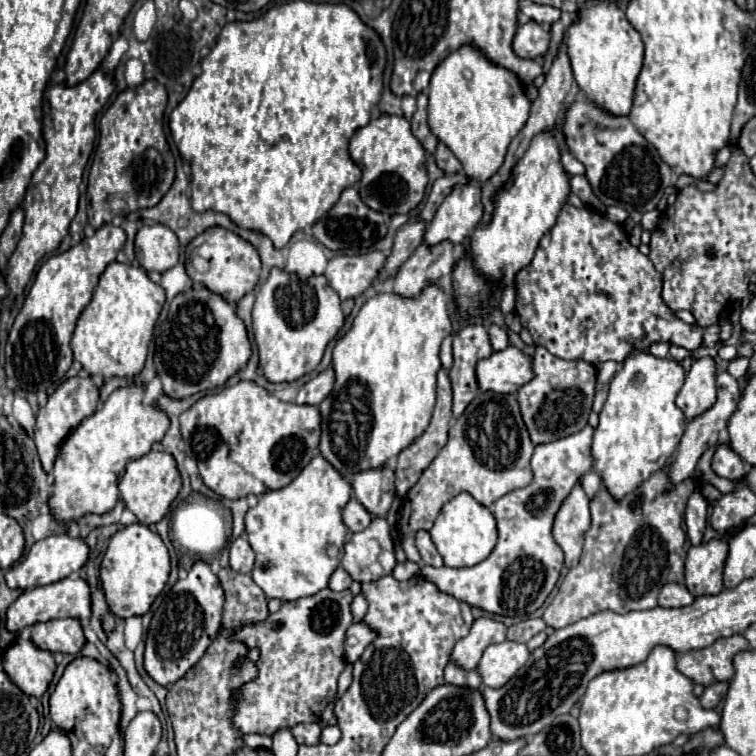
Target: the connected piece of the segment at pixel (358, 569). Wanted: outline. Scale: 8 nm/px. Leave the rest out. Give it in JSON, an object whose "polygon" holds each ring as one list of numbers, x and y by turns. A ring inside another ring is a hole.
{"polygon":[[384,518,372,520,366,530,352,534,344,546,342,566,352,576,352,580,360,584,378,580,378,576,372,572,372,564,380,564,380,576,390,574,396,566,390,526]]}

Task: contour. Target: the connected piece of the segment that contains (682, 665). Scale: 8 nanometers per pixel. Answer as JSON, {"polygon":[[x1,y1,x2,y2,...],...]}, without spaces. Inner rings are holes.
{"polygon":[[734,634,730,638,718,638,712,646,702,650,690,650,678,656,676,668,694,684,712,686,716,682,730,682,734,676,732,658,734,654,748,650,750,644,742,634]]}

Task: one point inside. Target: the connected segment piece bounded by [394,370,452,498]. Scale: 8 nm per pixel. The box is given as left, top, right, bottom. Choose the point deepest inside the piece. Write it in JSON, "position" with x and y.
{"position":[413,461]}

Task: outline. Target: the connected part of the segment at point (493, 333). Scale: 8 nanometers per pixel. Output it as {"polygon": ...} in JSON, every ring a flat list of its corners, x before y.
{"polygon":[[492,324,492,326,490,326,490,330,488,330,488,334,490,334,492,348,494,348,496,352,500,352,500,350,504,350,504,348,508,346,508,334,506,334,506,330,502,330,500,326]]}

